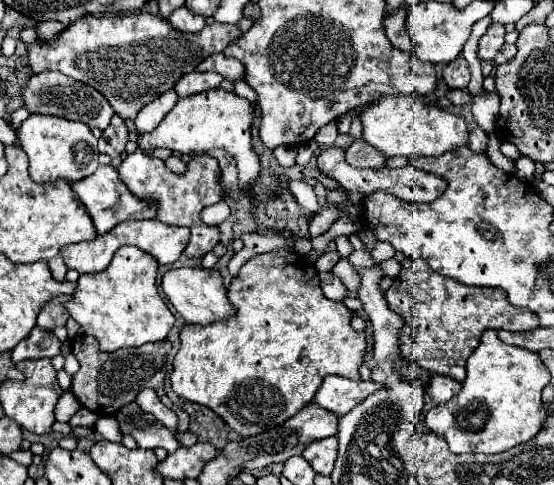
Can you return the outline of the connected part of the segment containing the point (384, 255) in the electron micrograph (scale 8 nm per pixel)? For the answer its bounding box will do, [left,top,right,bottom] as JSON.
[372,243,394,263]

